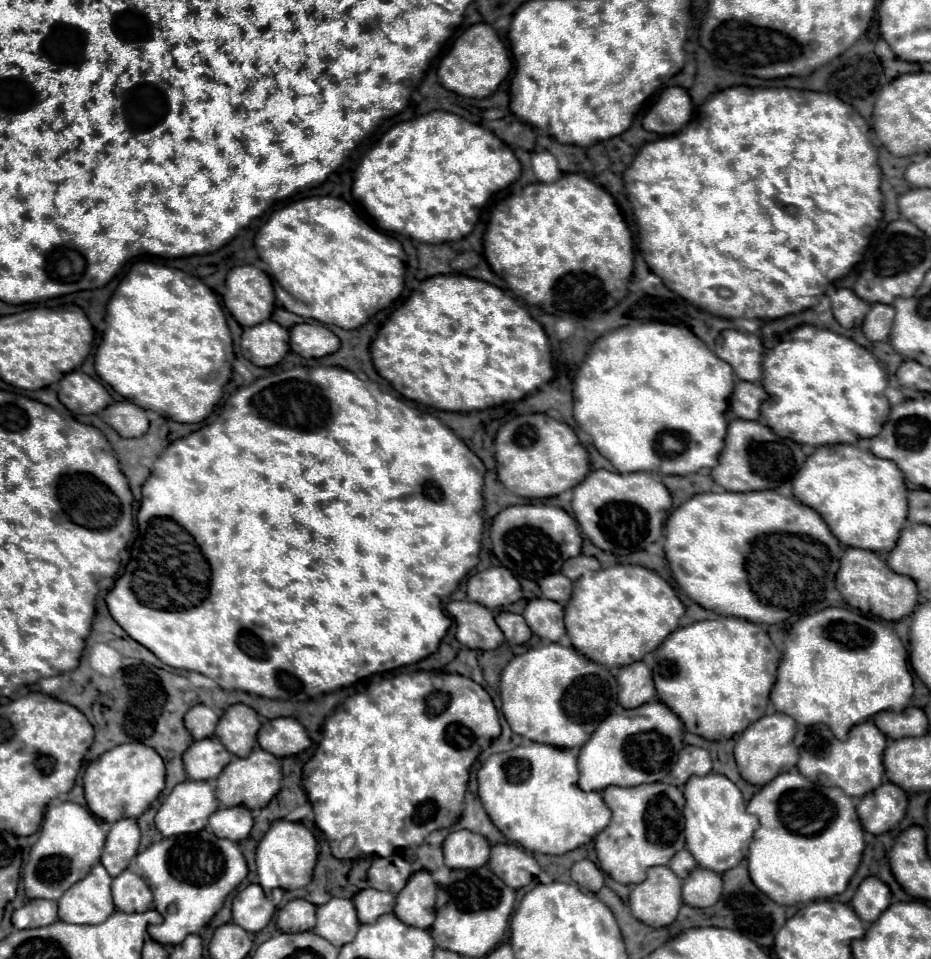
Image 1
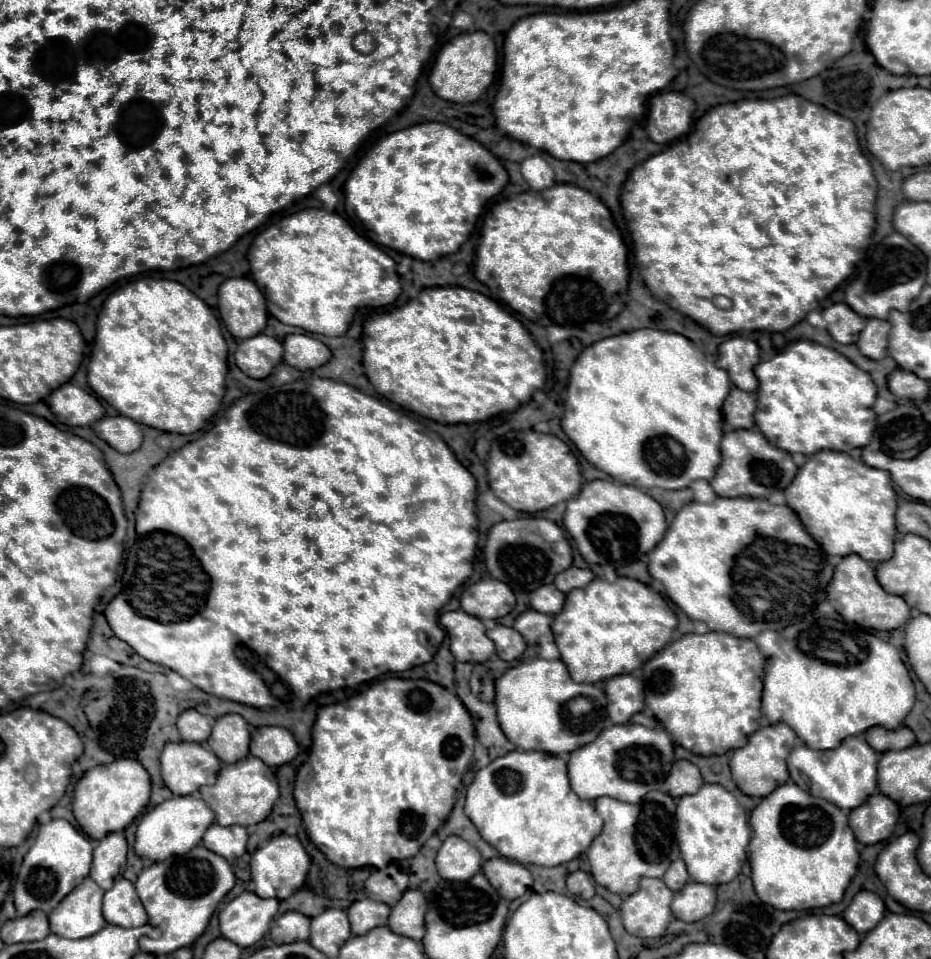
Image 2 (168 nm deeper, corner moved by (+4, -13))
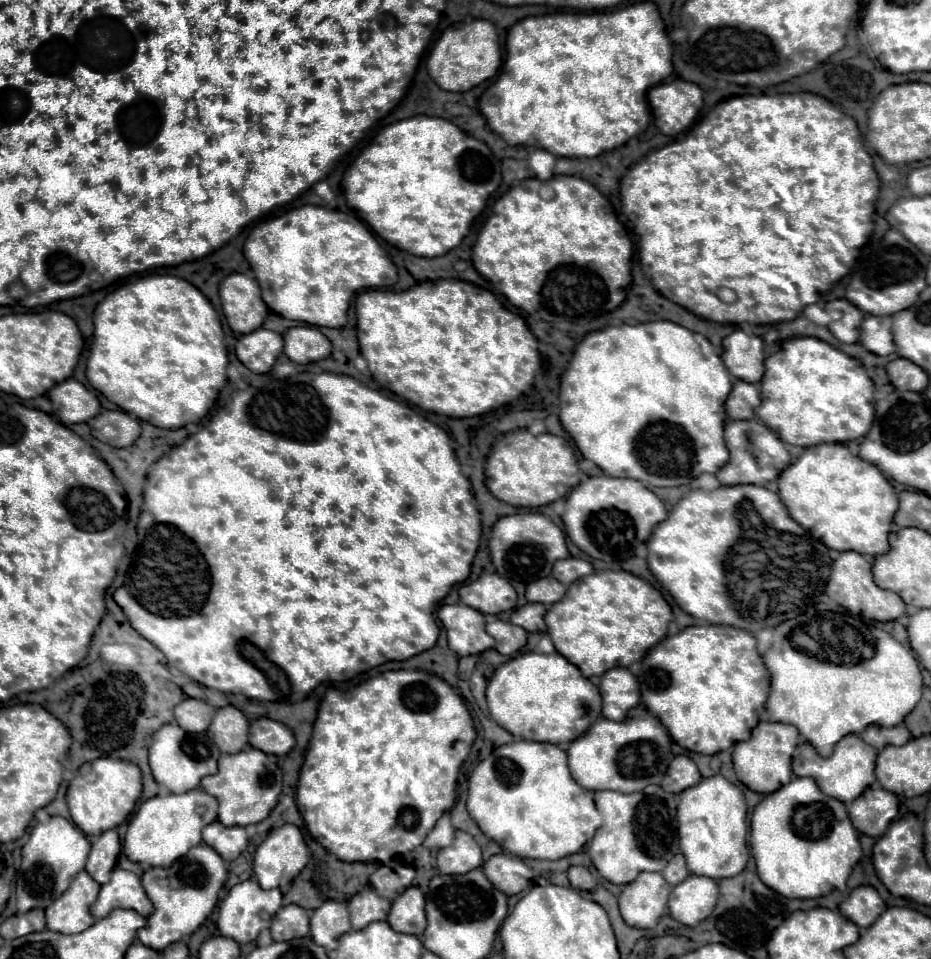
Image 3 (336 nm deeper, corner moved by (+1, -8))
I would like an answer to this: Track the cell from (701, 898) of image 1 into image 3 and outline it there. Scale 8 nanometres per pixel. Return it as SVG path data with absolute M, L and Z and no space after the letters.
M691 874L687 880L683 880L683 884L677 884L673 888L669 912L677 922L695 926L713 912L717 896L719 890L713 878Z

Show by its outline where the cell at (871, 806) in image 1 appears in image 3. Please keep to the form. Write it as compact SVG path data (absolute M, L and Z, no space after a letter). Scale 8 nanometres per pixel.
M867 788L849 806L849 816L853 826L867 836L879 838L889 828L899 812L899 798L883 788Z

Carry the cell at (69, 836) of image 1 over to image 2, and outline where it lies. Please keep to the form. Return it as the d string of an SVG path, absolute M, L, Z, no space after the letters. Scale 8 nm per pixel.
M52 819L50 823L40 825L34 845L24 855L22 867L14 883L14 905L18 917L28 915L34 909L50 913L76 885L80 885L84 877L88 877L92 849L92 841L66 819Z

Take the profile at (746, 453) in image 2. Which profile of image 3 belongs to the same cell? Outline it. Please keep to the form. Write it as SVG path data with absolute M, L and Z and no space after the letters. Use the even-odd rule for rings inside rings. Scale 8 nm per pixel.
M741 420L725 426L725 442L731 458L717 472L717 480L721 482L721 486L737 486L737 484L765 486L767 482L779 478L779 474L791 464L791 454L785 450L783 442L765 424L757 420ZM727 430L735 430L735 432L727 434Z

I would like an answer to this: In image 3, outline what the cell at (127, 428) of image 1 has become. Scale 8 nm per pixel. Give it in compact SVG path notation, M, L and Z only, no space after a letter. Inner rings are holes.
M105 410L89 420L89 426L97 440L113 444L115 448L131 446L141 436L141 422L123 410ZM103 428L111 428L111 432L105 432Z

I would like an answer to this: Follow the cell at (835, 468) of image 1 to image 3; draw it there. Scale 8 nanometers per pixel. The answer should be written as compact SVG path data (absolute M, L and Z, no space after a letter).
M817 444L805 448L805 452L791 464L791 468L785 468L783 476L779 476L779 496L791 518L833 550L853 550L869 556L881 556L889 550L889 532L899 504L895 488L875 464L851 454L845 444Z

